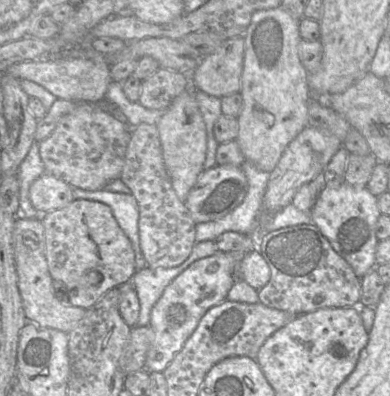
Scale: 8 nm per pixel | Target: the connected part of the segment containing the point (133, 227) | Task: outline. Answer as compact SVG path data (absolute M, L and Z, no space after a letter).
M78 187L73 188L74 199L87 199L107 204L126 236L129 238L135 254L136 271L147 266L142 254L139 240L138 220L139 207L132 194L110 192L106 189L89 191Z

